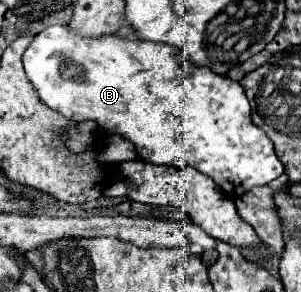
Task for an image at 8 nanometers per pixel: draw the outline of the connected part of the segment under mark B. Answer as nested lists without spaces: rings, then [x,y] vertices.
[[[48,26],[34,36],[32,46],[24,52],[24,70],[40,100],[64,118],[74,122],[94,120],[106,132],[122,134],[146,162],[176,168],[192,166],[210,176],[230,198],[240,198],[252,186],[266,186],[284,174],[270,138],[250,118],[250,102],[240,82],[220,76],[210,68],[188,68],[180,62],[180,52],[168,44],[118,36],[76,38],[76,34],[68,34],[68,26]]]

